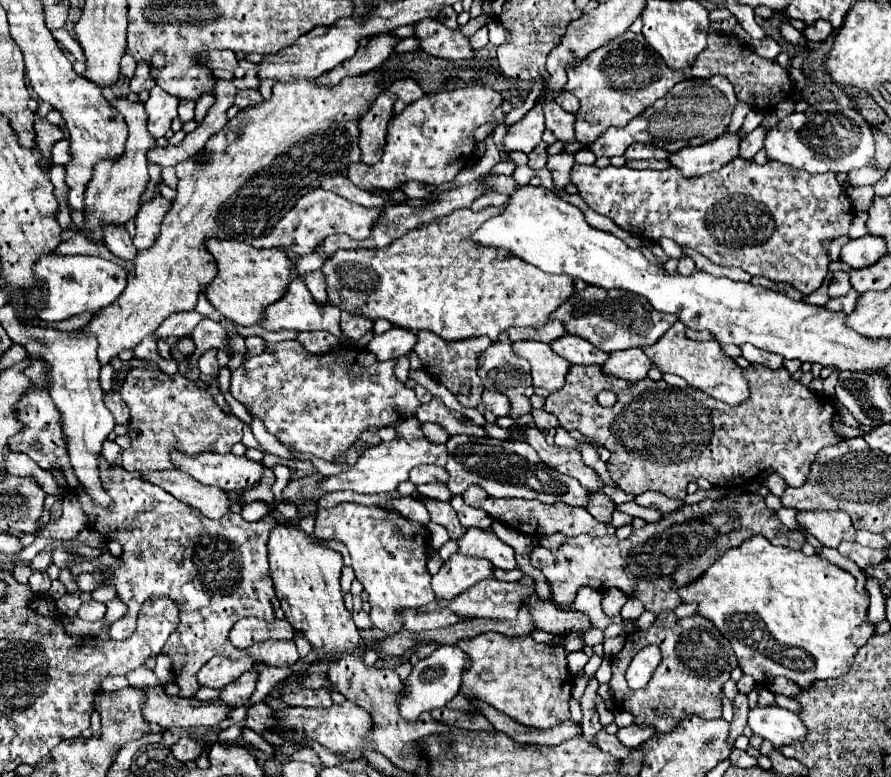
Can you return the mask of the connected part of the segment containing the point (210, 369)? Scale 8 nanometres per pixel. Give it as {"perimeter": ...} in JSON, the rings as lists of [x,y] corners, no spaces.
{"perimeter":[[[209,349],[201,355],[199,359],[199,369],[205,375],[215,375],[217,373],[217,349]]]}

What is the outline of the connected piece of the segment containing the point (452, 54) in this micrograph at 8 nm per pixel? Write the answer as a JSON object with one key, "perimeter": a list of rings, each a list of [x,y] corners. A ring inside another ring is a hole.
{"perimeter":[[[437,19],[417,21],[415,39],[419,39],[419,49],[431,57],[451,59],[451,61],[475,57],[469,39],[459,29],[447,29]]]}

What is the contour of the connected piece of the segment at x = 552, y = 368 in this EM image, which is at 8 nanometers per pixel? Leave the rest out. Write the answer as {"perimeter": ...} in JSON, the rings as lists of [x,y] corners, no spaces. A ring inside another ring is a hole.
{"perimeter":[[[517,341],[515,353],[525,357],[533,369],[533,385],[547,391],[559,391],[565,385],[565,375],[571,369],[571,363],[561,359],[547,343],[539,341]]]}

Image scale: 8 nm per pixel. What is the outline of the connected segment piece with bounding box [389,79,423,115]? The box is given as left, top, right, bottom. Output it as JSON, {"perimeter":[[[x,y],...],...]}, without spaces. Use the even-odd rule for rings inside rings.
{"perimeter":[[[397,79],[395,83],[389,85],[389,91],[397,95],[397,101],[395,101],[395,115],[399,115],[409,103],[421,99],[421,95],[423,95],[421,87],[419,87],[413,79]]]}

